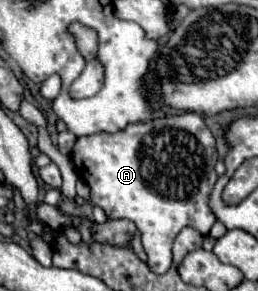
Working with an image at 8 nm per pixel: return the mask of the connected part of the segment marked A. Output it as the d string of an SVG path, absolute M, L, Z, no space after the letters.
M181 113L135 123L115 135L97 133L79 137L71 151L71 161L81 179L85 179L89 185L93 205L99 205L109 219L129 219L137 225L147 253L147 265L153 273L167 273L171 267L173 239L185 225L197 229L201 235L207 235L215 223L215 215L207 205L207 193L217 181L217 173L213 169L217 161L217 149L211 131L197 113Z

